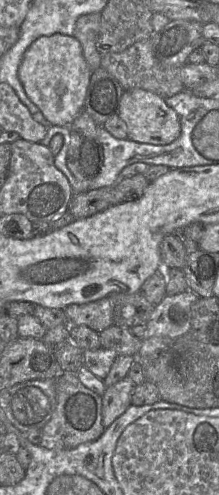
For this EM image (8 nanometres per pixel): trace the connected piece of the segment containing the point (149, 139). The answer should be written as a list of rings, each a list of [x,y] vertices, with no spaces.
[[[143,89],[126,90],[121,98],[118,116],[125,122],[128,138],[136,142],[167,145],[181,132],[179,116],[161,96]]]

